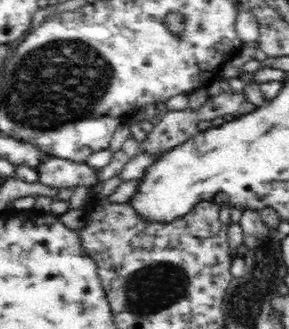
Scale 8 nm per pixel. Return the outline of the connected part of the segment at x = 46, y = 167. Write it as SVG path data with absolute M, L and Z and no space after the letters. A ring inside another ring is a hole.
M41 153L35 170L38 172L38 182L49 187L74 189L78 185L84 185L91 189L95 185L94 168L85 162Z

